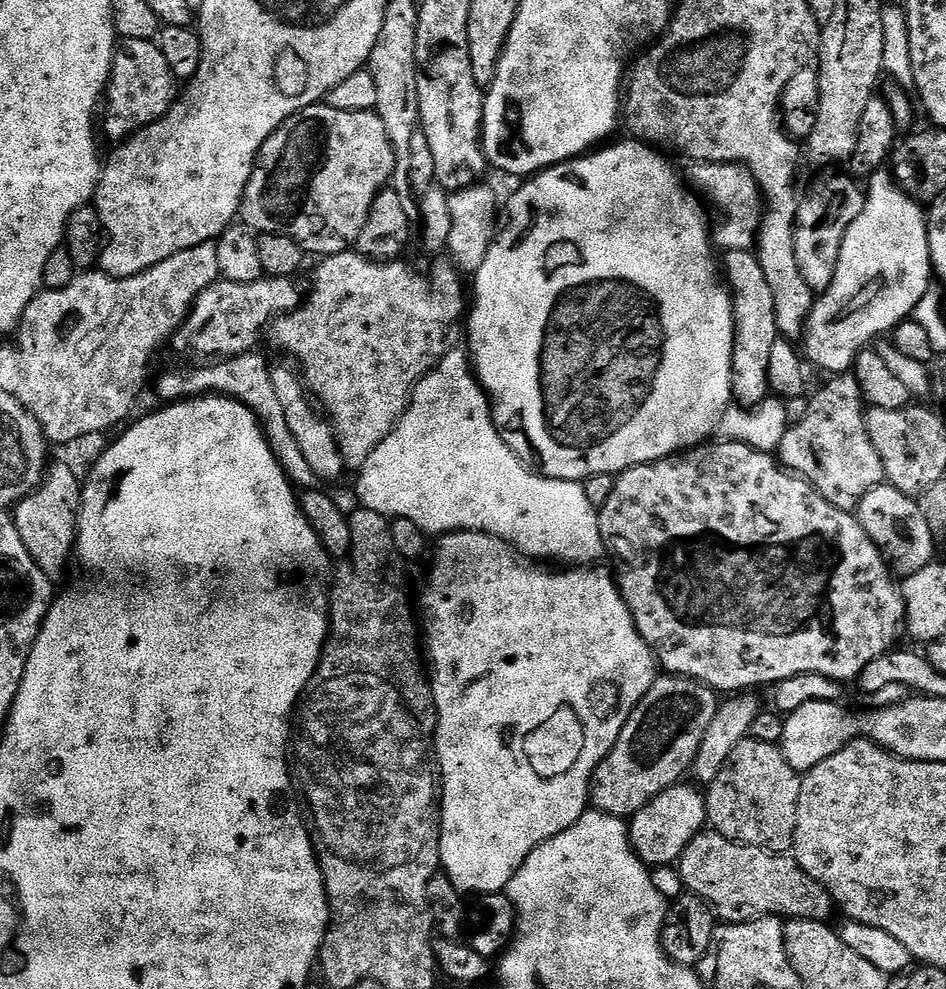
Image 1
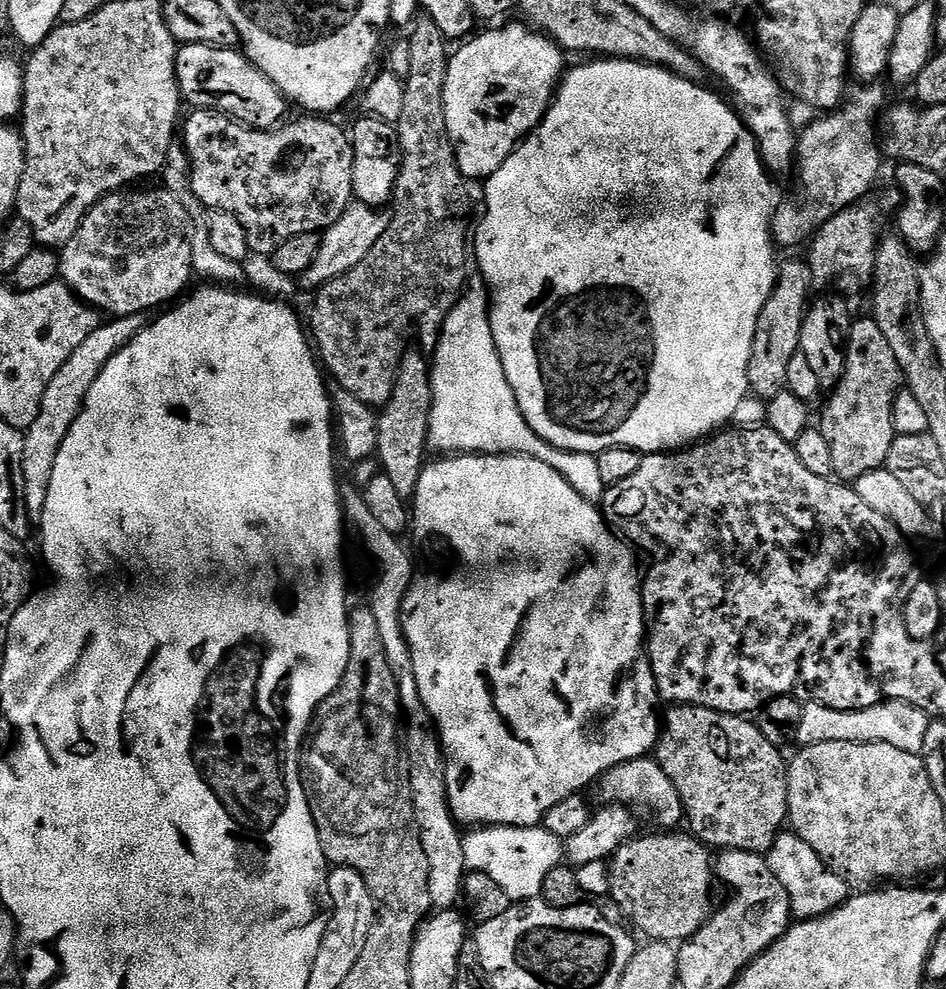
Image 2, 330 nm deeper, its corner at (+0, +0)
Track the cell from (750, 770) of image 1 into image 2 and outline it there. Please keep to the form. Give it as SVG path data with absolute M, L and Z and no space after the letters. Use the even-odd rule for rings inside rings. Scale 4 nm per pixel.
M693 704L672 706L667 710L669 712L665 711L662 716L662 731L660 733L660 740L656 743L654 749L654 759L659 764L660 769L666 774L666 778L670 778L674 790L678 790L678 798L684 807L684 820L686 824L692 827L689 828L691 835L695 836L701 844L712 850L767 854L774 846L776 837L780 835L788 819L788 769L785 757L780 757L780 754L782 754L781 749L771 745L760 733L758 724L744 716L731 716L728 712L699 708Z

